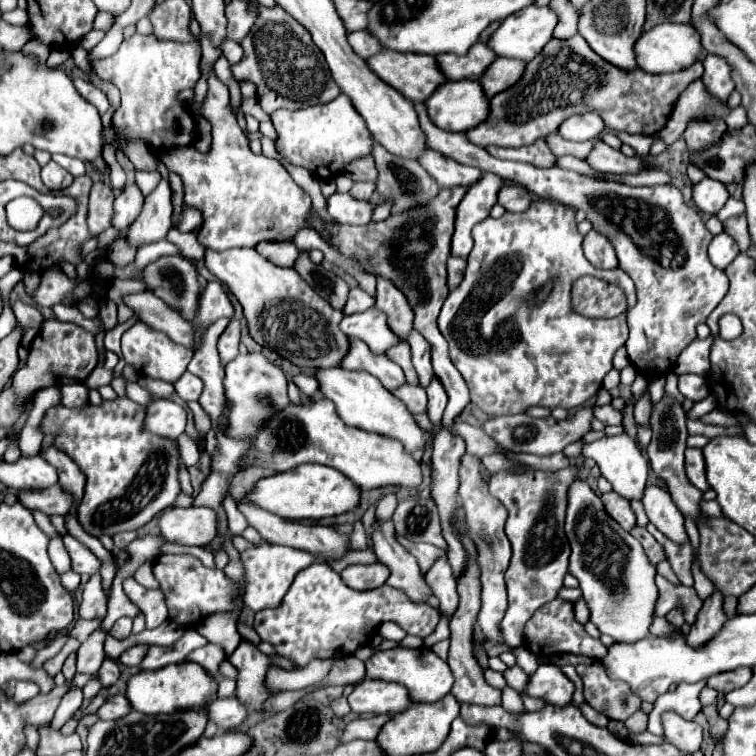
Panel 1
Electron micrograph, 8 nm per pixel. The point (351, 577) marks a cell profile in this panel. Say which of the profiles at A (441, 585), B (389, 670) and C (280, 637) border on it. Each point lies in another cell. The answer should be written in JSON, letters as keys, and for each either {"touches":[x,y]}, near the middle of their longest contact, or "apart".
{"A":"apart","B":"apart","C":{"touches":[355,588]}}

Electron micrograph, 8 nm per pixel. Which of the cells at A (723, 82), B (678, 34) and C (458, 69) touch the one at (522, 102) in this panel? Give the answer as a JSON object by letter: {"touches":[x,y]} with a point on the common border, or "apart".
{"A":{"touches":[703,70]},"B":{"touches":[668,72]},"C":"apart"}

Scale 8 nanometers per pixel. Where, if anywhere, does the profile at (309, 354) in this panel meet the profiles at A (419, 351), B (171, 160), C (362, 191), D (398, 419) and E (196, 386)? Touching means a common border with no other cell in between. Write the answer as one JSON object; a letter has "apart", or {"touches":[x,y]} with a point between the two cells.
{"A":"apart","B":{"touches":[229,248]},"C":"apart","D":{"touches":[325,368]},"E":"apart"}

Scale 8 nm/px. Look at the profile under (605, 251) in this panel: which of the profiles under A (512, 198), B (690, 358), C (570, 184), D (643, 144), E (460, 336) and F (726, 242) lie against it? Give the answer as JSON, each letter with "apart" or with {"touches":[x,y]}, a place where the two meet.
{"A":"apart","B":"apart","C":{"touches":[609,241]},"D":"apart","E":{"touches":[590,262]},"F":"apart"}

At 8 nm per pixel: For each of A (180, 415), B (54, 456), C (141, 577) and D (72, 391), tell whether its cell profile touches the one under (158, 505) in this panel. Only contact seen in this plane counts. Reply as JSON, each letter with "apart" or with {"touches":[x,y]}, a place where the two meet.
{"A":{"touches":[151,432]},"B":{"touches":[80,470]},"C":"apart","D":{"touches":[72,407]}}

